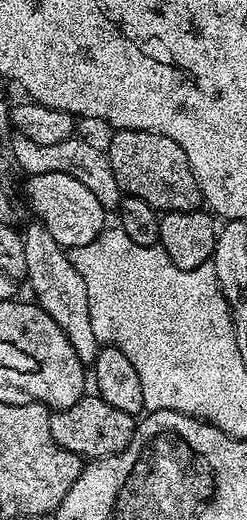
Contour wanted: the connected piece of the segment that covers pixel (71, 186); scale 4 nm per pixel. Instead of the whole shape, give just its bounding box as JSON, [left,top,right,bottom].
[25,172,107,248]

